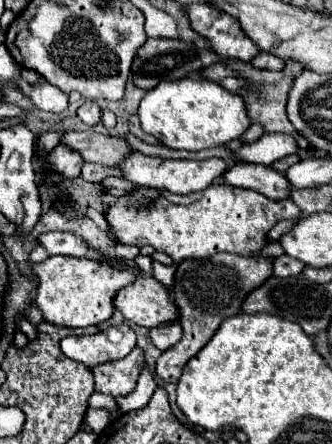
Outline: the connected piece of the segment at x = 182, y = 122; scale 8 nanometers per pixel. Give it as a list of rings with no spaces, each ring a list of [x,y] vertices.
[[[187,77],[179,81],[167,81],[147,91],[139,103],[137,115],[143,131],[153,135],[161,145],[185,151],[201,151],[225,145],[227,141],[243,135],[251,125],[245,103],[237,93],[229,93],[213,81],[191,81]]]

